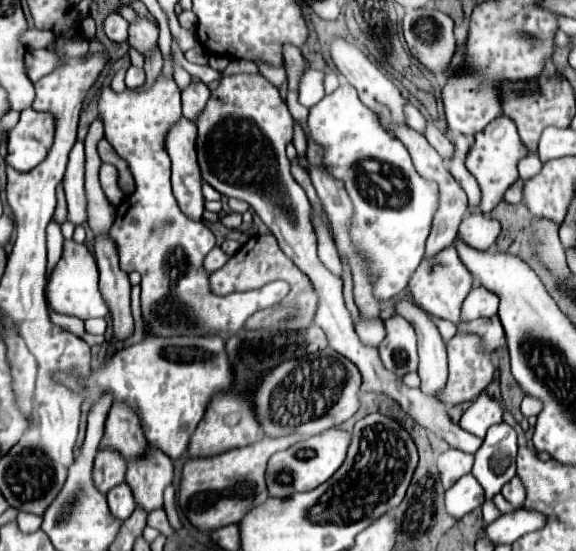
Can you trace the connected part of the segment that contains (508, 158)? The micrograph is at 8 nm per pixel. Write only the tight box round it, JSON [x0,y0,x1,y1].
[467,117,527,213]

